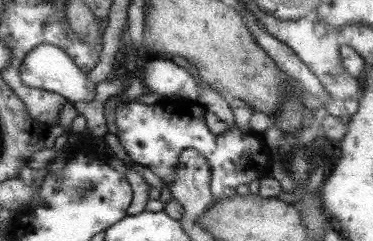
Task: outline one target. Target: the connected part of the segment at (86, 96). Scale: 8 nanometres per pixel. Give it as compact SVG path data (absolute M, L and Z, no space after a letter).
M51 43L35 45L24 57L20 79L24 85L36 91L57 94L71 103L97 103L94 84L86 80L86 75L73 63L73 58Z

